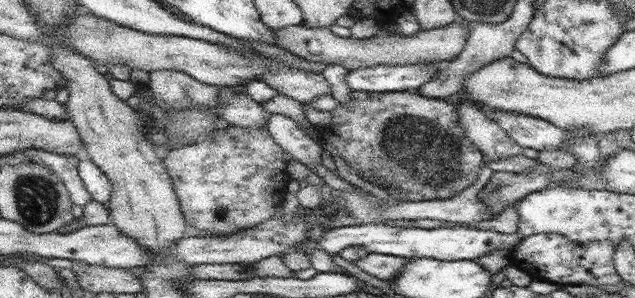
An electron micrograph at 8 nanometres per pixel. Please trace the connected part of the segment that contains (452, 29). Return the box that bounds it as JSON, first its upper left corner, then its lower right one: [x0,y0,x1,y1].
[275,20,469,70]

